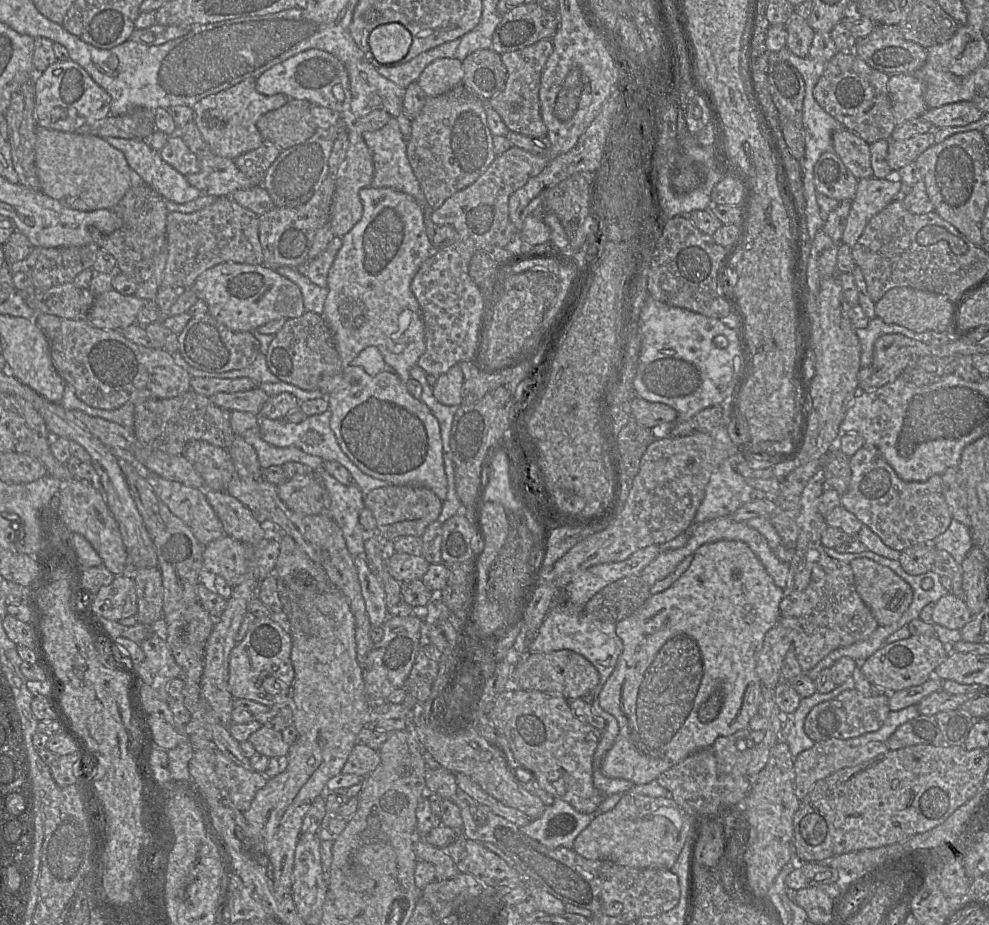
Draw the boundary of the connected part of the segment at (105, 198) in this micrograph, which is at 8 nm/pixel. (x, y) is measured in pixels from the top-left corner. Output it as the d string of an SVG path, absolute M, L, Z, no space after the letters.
M37 125L35 164L41 192L74 210L113 210L125 193L131 188L131 168L125 155L110 145L106 139L99 136L49 130Z

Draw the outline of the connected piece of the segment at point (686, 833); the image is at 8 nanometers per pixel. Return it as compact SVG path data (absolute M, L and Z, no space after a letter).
M625 793L612 810L593 818L588 827L577 836L572 849L589 860L608 860L622 866L637 869L671 870L684 844L692 836L691 820L692 818L673 799Z

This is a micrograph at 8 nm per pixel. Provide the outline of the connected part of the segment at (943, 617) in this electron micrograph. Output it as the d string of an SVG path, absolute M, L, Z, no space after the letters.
M948 593L941 597L934 605L932 623L948 629L959 630L972 620L973 615L965 601Z

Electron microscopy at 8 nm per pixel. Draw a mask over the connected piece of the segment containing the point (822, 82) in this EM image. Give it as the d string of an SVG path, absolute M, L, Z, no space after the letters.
M838 51L826 62L824 72L813 89L813 95L830 116L871 144L881 139L890 139L896 127L888 81L888 74L870 67L854 51Z

